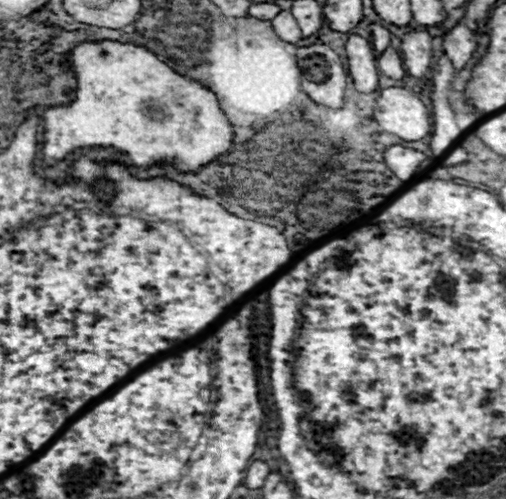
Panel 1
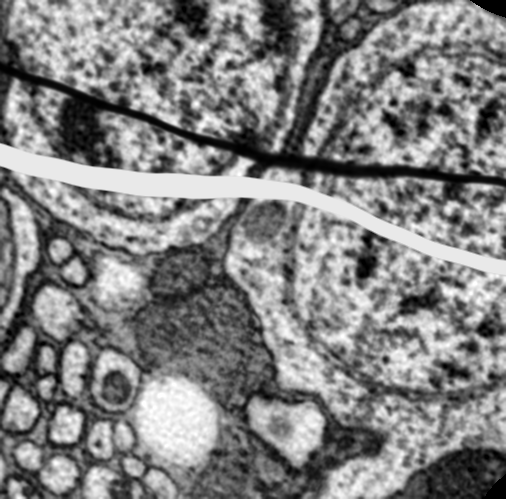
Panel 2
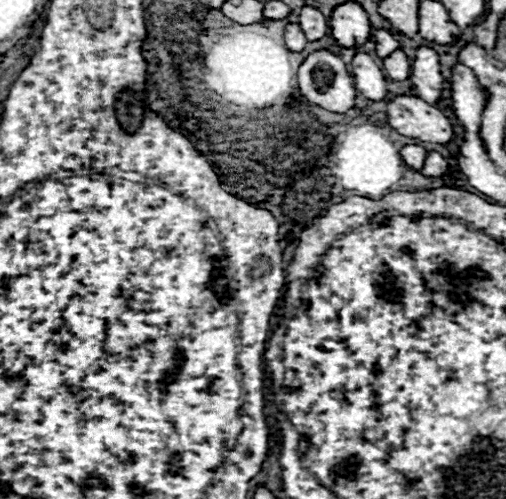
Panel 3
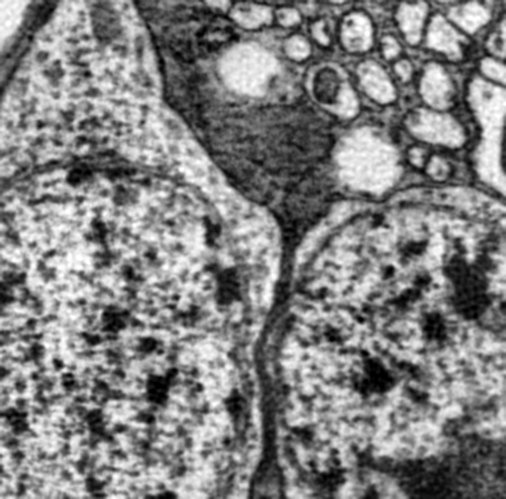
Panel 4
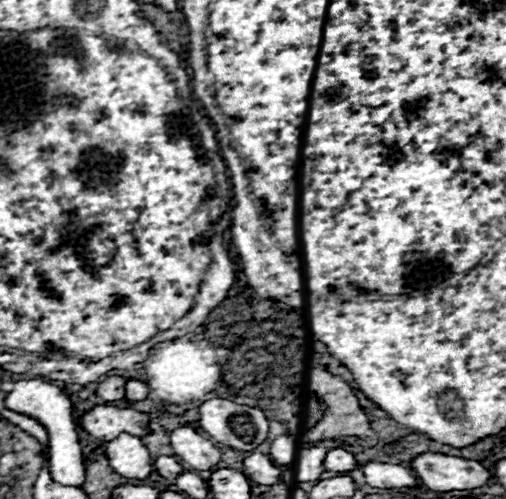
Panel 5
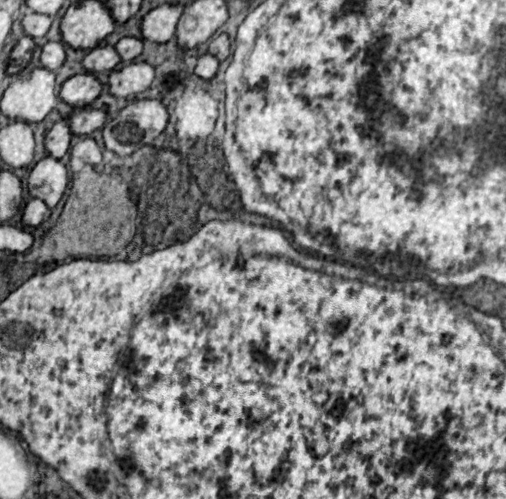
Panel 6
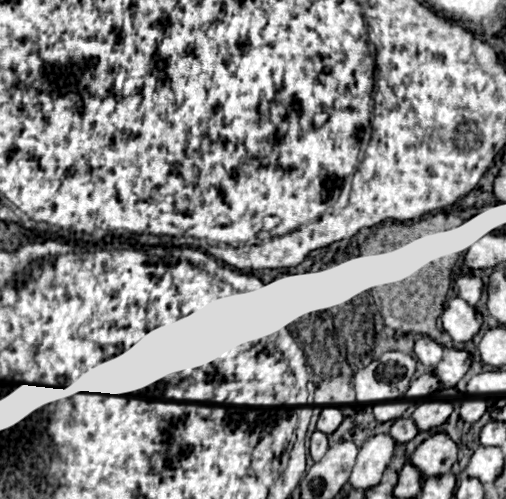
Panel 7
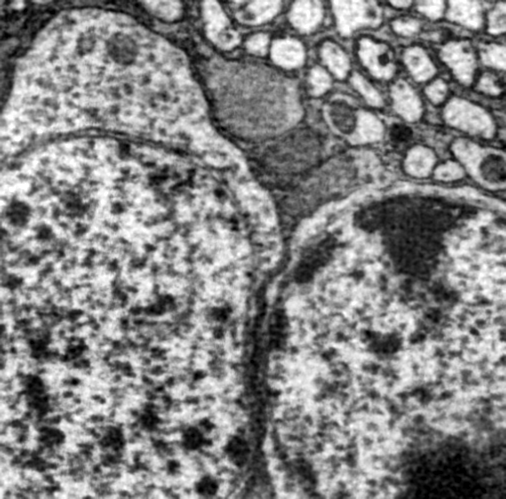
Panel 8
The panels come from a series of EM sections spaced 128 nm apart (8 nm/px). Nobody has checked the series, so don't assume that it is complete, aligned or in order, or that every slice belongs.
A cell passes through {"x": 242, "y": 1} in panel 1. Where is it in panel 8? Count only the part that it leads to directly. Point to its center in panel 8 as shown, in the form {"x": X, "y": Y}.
{"x": 290, "y": 54}

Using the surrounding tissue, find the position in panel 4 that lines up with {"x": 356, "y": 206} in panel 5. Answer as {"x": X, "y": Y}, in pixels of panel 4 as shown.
{"x": 129, "y": 251}

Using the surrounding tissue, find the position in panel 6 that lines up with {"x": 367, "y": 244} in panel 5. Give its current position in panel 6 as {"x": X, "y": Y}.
{"x": 187, "y": 358}

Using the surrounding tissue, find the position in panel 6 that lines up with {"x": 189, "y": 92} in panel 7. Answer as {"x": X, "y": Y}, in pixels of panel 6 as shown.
{"x": 290, "y": 409}

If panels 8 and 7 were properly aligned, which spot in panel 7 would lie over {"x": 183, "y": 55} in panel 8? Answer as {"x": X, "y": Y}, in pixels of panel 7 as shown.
{"x": 450, "y": 202}

